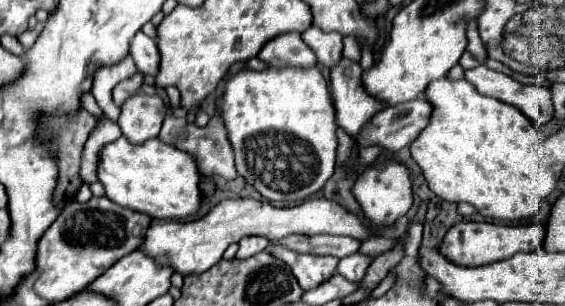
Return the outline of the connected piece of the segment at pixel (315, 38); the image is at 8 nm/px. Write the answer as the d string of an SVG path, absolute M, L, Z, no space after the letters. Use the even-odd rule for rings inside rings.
M311 24L307 30L301 32L301 38L305 40L305 44L311 50L315 50L317 62L321 62L323 66L333 68L333 64L337 64L341 60L341 52L343 52L341 34L323 32L319 26Z

